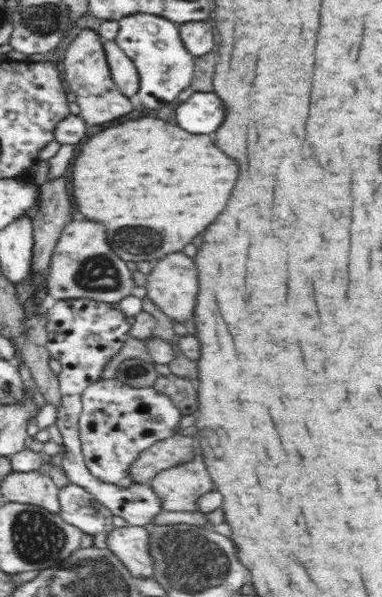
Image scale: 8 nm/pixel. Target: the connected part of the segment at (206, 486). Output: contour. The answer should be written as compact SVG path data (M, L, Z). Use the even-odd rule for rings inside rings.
M199 448L191 461L161 471L155 478L150 479L149 485L153 487L156 497L162 501L165 512L199 512L197 500L203 494L215 490L213 479L210 477Z

